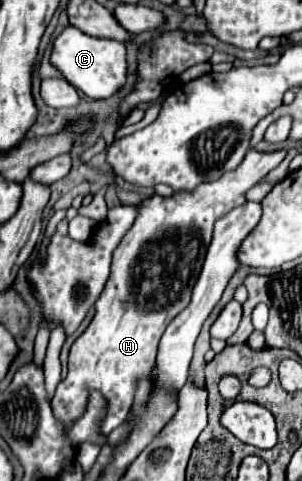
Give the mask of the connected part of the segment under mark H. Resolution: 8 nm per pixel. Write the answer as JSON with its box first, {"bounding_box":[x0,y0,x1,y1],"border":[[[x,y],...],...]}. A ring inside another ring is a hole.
{"bounding_box":[51,149,285,435],"border":[[[251,149],[241,167],[223,175],[217,183],[203,183],[197,191],[173,193],[171,197],[153,195],[137,205],[135,223],[113,253],[111,275],[95,301],[95,315],[83,335],[71,345],[69,373],[65,381],[57,385],[51,401],[53,415],[63,427],[69,429],[85,413],[93,389],[101,391],[109,401],[101,431],[109,435],[115,427],[123,425],[133,401],[135,381],[153,367],[165,327],[189,305],[215,221],[245,203],[245,193],[261,183],[285,155],[285,151],[259,153]],[[193,227],[197,229],[195,237],[203,245],[193,245]]]}

